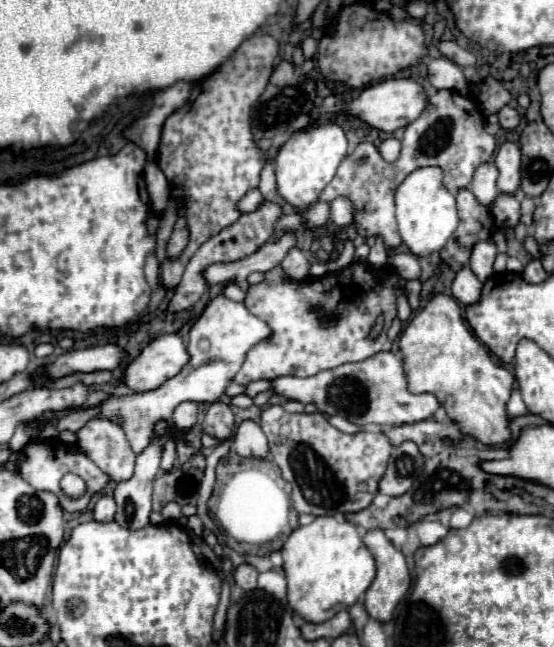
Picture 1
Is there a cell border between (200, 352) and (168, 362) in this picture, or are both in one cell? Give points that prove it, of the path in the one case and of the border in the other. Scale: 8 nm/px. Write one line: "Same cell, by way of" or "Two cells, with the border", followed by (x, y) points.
Two cells, with the border (136, 392), (154, 391), (181, 373), (191, 360), (186, 339)

